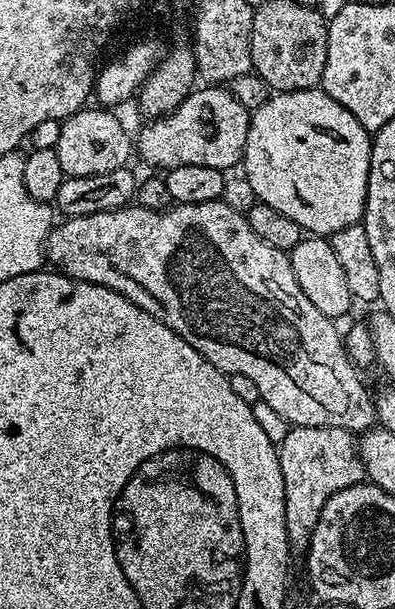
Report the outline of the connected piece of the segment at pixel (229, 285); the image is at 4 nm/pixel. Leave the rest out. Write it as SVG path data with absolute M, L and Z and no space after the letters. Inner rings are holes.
M225 201L188 203L187 205L174 203L165 209L149 209L143 205L131 203L125 205L123 209L113 209L79 217L66 217L59 220L51 229L50 238L46 241L45 256L48 258L49 264L50 261L54 264L51 266L55 270L65 273L67 277L103 285L124 295L129 301L136 303L136 307L148 311L148 315L160 319L160 323L164 323L172 331L176 331L176 335L180 335L180 339L184 339L192 347L196 347L196 351L200 351L200 355L204 355L204 359L208 359L208 363L215 365L221 373L248 375L248 379L253 379L256 382L256 388L259 389L262 396L261 400L272 407L277 415L280 415L280 419L286 420L290 427L295 425L300 427L340 427L350 430L355 435L361 435L367 429L375 428L378 416L374 410L374 397L371 394L366 394L366 385L362 382L361 375L358 374L361 373L359 366L355 365L350 360L350 356L346 354L343 334L340 329L338 333L337 327L334 326L337 324L331 318L320 315L320 311L316 311L316 307L310 302L308 295L304 295L304 291L300 291L300 283L296 283L296 275L292 275L289 252L276 247L268 247L268 243L264 243L264 239L260 239L256 235L256 231L252 231L252 227L248 227L246 214L228 207Z

